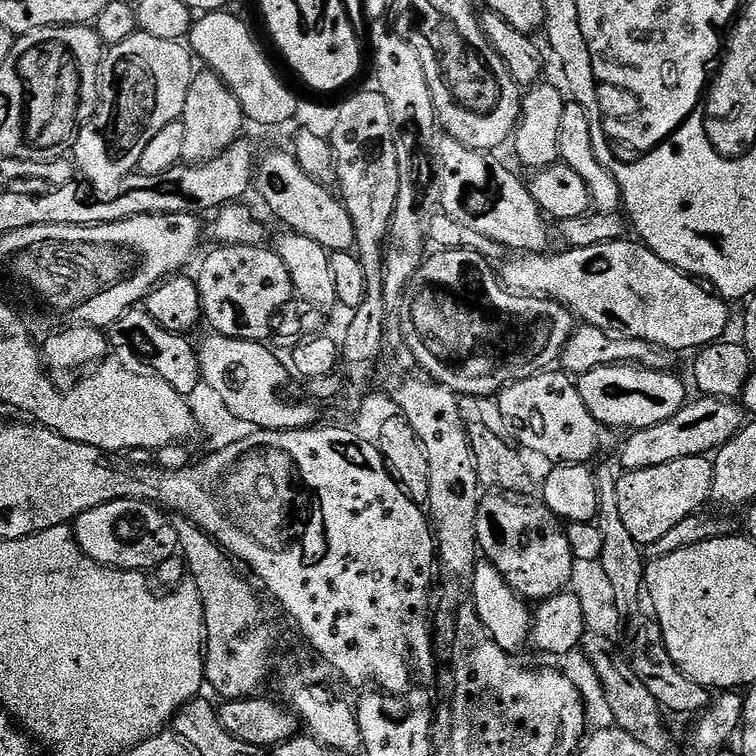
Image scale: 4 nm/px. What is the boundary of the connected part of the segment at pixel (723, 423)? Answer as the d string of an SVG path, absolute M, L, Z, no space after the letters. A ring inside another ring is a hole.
M714 396L696 398L693 402L685 403L666 422L658 422L658 426L638 428L620 448L621 469L633 472L644 470L650 466L662 466L666 462L674 462L687 456L702 456L715 453L730 437L736 435L742 427L742 408L732 400L722 400Z

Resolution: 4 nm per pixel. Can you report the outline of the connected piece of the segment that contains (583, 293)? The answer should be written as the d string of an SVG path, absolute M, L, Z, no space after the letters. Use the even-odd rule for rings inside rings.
M631 239L611 240L598 246L568 248L564 252L553 251L551 254L512 254L503 261L504 269L501 267L498 275L513 292L530 292L547 296L549 300L557 300L577 321L598 326L598 330L606 330L610 334L642 338L646 342L666 346L677 354L691 353L708 344L723 341L724 331L728 328L729 305L699 279L689 276L687 272L679 272L677 268L658 258L658 254L651 252L643 242Z

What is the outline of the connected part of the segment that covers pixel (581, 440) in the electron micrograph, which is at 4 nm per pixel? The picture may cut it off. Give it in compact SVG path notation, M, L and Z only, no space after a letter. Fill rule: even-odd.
M541 370L525 380L513 380L498 393L498 403L502 410L502 418L506 418L508 431L514 437L515 443L521 449L529 448L540 456L552 460L556 464L588 464L599 452L604 452L611 446L610 429L600 424L590 410L586 410L586 402L582 402L577 381L563 370Z

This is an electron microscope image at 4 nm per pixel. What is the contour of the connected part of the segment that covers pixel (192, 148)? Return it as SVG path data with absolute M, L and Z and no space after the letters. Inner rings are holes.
M211 70L197 71L186 94L186 106L182 123L186 130L186 142L182 146L184 160L189 164L203 164L225 152L241 135L246 125L244 107L224 84L224 79Z

